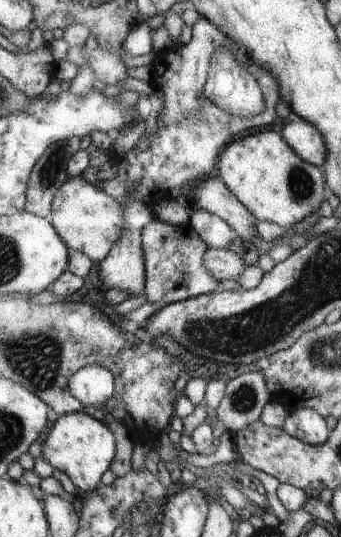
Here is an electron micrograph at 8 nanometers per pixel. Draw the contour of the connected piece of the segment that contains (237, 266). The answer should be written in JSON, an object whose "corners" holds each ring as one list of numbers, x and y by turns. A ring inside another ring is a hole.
{"corners":[[211,248,205,258,206,268,220,280,239,280,248,268,243,257,239,257,235,251]]}

